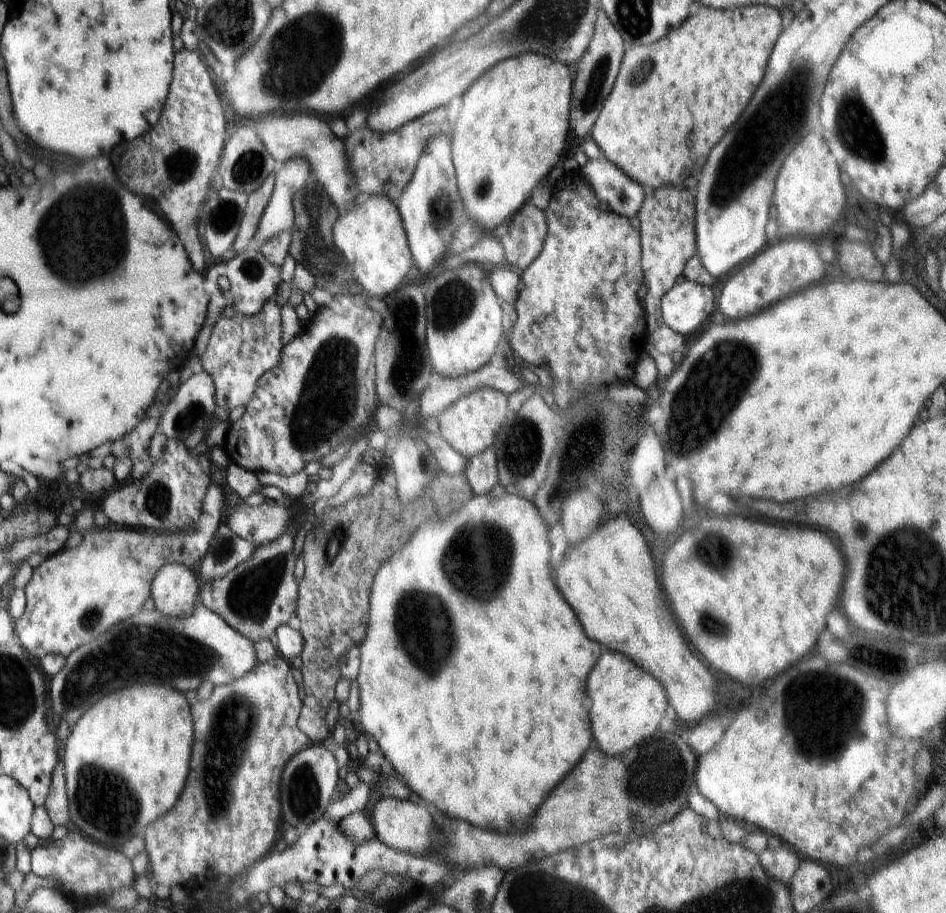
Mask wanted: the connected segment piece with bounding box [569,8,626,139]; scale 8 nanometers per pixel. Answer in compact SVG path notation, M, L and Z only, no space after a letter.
M600 10L597 14L592 40L573 67L573 100L569 108L569 126L580 138L588 138L599 117L605 100L613 89L625 53L623 36L614 28L610 19Z

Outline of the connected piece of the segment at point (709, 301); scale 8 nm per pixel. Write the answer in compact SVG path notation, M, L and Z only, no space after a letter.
M686 280L675 284L662 298L657 314L660 323L681 335L698 328L716 308L712 287Z

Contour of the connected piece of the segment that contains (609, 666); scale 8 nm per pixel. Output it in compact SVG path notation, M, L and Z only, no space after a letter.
M602 646L602 656L600 656L598 664L594 666L588 676L588 698L590 698L590 702L594 698L594 706L590 706L590 720L594 720L594 740L598 742L598 748L602 752L606 752L608 756L620 756L626 750L630 750L632 746L650 738L659 729L658 726L669 706L666 689L655 676L640 668L627 656L618 654L618 652L610 652L604 646Z

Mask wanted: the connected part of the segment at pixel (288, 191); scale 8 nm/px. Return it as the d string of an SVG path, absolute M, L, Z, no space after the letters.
M290 159L277 165L273 193L253 236L258 244L268 243L284 231L292 234L295 229L293 198L311 176L310 165L304 159Z

